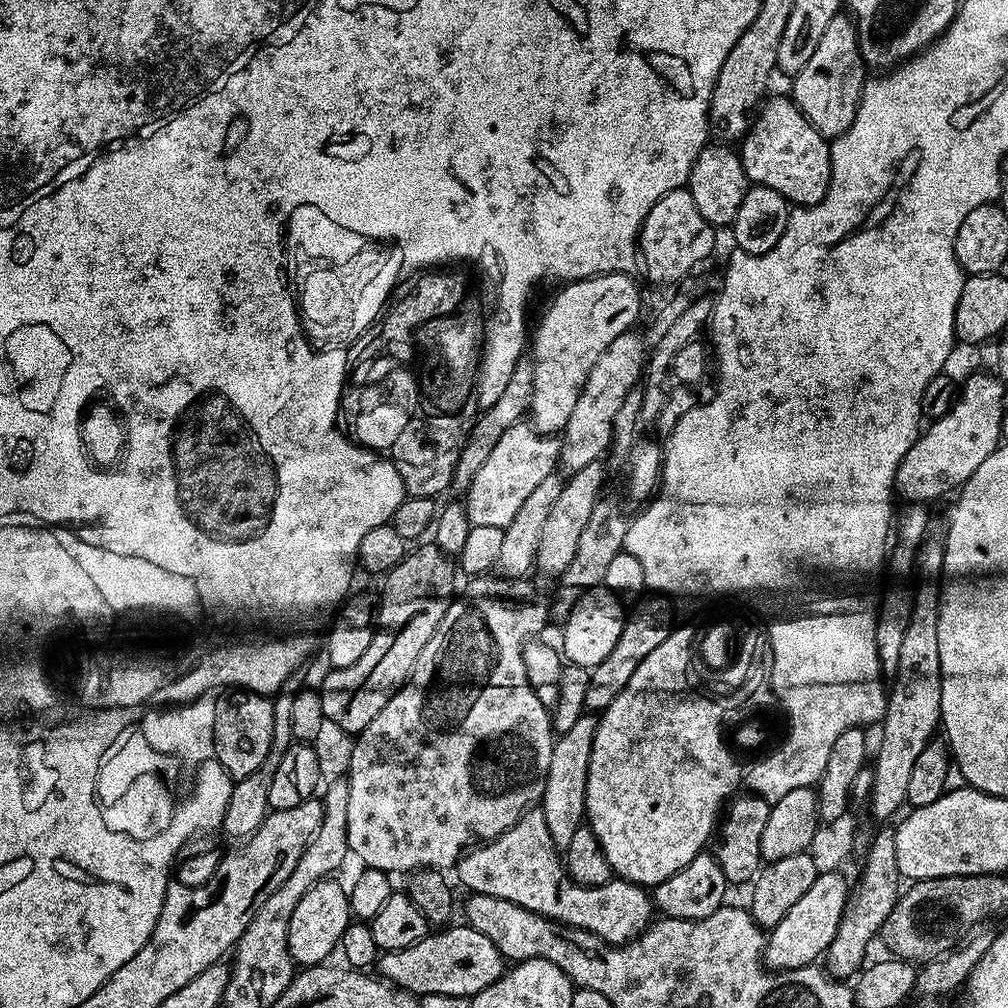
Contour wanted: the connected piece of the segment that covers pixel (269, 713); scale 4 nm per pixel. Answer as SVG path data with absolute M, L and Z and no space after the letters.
M228 690L216 701L212 750L214 759L233 778L249 776L262 766L274 736L274 710L267 695L247 690Z

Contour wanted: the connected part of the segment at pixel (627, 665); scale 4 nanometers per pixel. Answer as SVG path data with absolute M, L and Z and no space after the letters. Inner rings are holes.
M648 594L635 601L633 608L636 609L627 613L618 634L618 642L612 647L610 654L606 654L602 662L591 665L588 673L590 686L586 686L584 703L589 713L599 714L606 706L610 706L610 702L614 702L614 698L622 694L626 682L630 682L630 677L633 676L634 670L638 670L638 665L644 661L646 654L652 653L672 633L672 604L673 601L663 594Z

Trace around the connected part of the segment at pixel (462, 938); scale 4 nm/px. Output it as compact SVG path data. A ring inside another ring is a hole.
M460 922L457 928L444 926L439 930L429 931L414 946L406 946L397 952L386 952L379 957L379 975L387 980L389 984L397 988L405 988L417 998L433 996L434 994L450 994L451 996L473 997L478 995L486 986L498 982L498 978L503 976L506 971L506 961L504 955L486 938L486 934L478 934L478 930L469 928L467 923Z

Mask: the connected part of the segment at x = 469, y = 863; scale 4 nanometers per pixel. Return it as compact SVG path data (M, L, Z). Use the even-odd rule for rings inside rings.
M543 807L527 808L498 838L479 845L460 857L454 875L469 893L490 894L506 902L514 902L526 910L581 928L608 944L626 944L635 940L654 919L654 900L639 884L613 878L602 886L575 884L564 871L561 853L546 830Z

